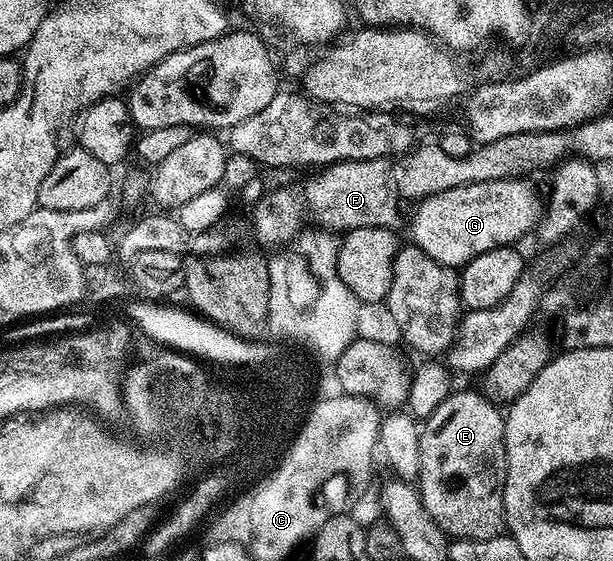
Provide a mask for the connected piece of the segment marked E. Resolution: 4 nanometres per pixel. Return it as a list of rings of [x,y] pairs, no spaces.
[[[453,390],[452,394],[446,397],[446,401],[442,401],[442,405],[438,405],[438,409],[434,409],[434,413],[430,413],[430,417],[423,420],[420,429],[420,456],[422,457],[422,465],[418,476],[418,490],[426,505],[426,513],[430,513],[430,517],[434,517],[434,521],[438,521],[438,525],[445,535],[457,539],[486,540],[493,539],[495,535],[505,534],[504,486],[506,485],[508,462],[506,461],[506,441],[504,440],[504,415],[486,396],[479,395],[476,391]]]

